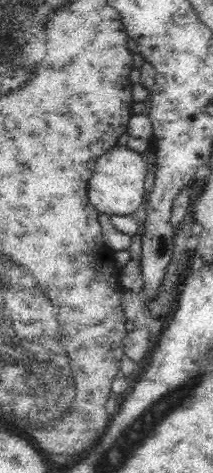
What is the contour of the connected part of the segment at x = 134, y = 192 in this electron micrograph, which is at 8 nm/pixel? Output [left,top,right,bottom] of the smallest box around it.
[89,145,151,215]

